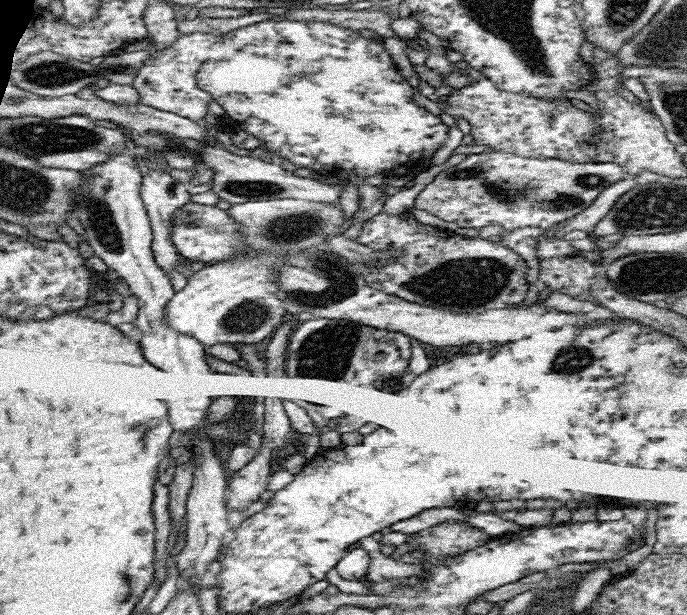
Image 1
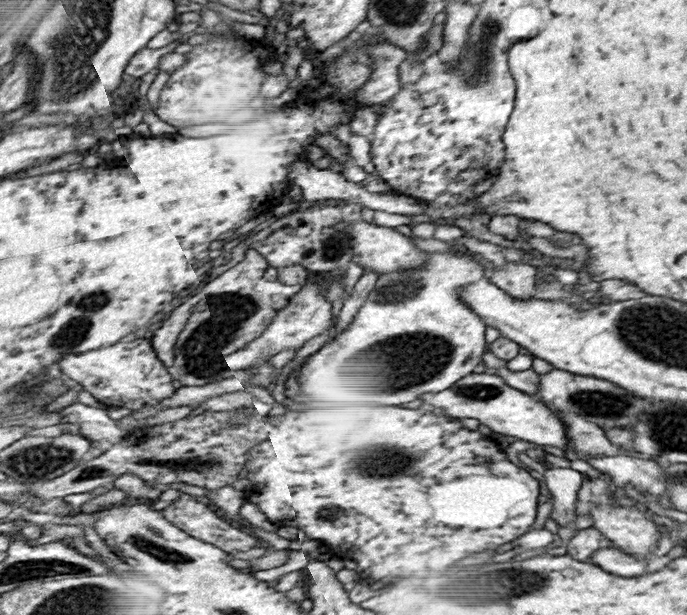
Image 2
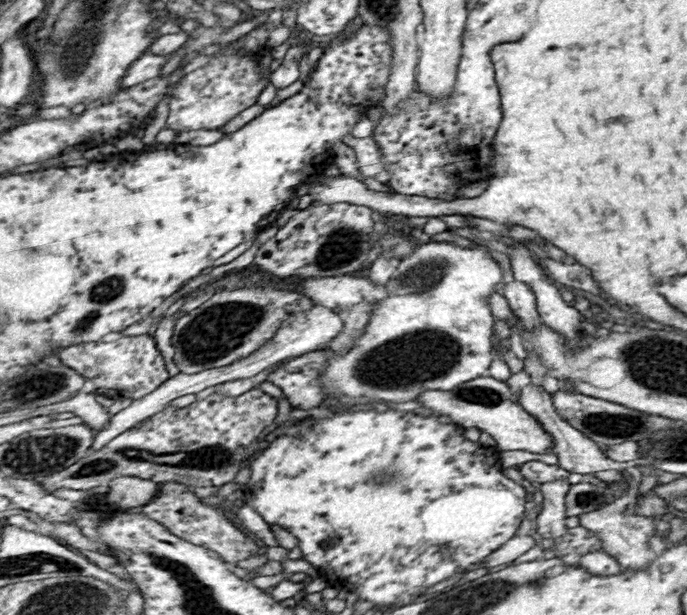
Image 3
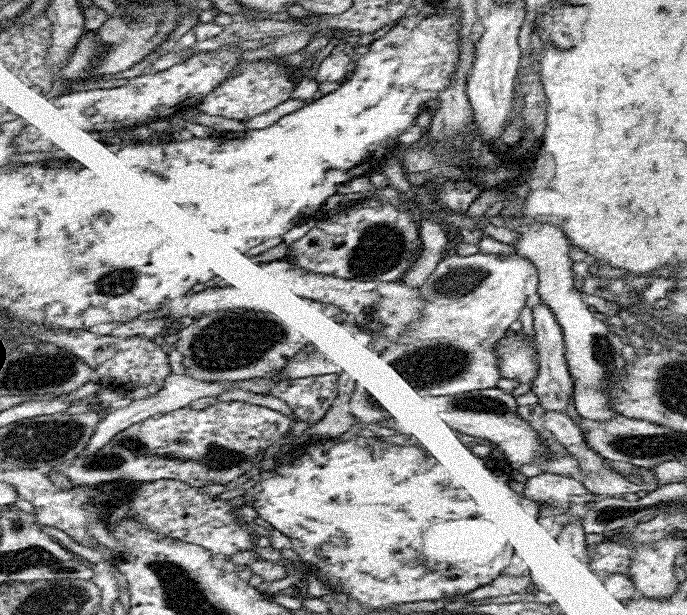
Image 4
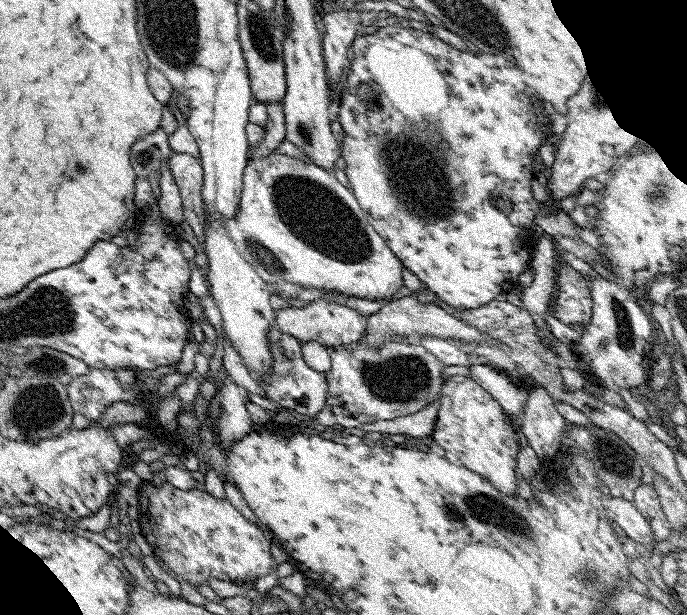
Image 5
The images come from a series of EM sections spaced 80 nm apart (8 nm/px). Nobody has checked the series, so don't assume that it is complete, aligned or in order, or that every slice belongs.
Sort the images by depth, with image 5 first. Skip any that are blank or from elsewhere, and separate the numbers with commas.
5, 2, 3, 4, 1

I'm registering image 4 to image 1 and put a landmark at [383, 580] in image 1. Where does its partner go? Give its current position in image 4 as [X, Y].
[306, 49]

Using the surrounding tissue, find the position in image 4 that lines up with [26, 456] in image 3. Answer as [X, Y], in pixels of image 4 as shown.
[25, 445]

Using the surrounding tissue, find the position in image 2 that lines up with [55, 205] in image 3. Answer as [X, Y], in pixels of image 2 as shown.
[45, 212]

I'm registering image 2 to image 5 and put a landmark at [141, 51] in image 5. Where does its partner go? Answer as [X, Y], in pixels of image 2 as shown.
[653, 292]

